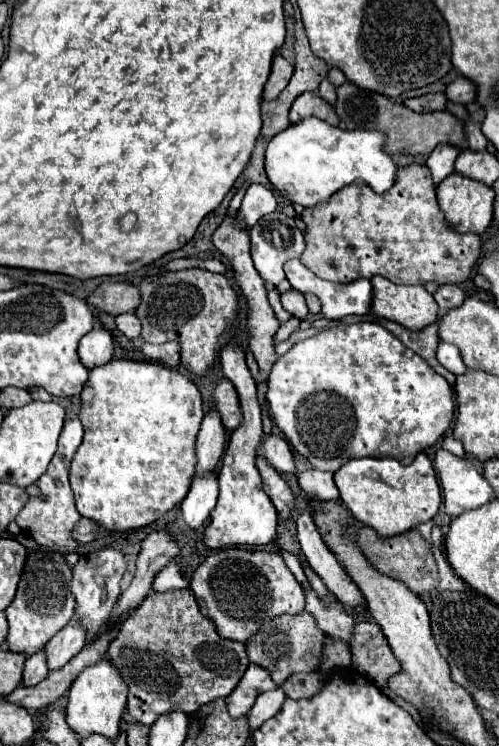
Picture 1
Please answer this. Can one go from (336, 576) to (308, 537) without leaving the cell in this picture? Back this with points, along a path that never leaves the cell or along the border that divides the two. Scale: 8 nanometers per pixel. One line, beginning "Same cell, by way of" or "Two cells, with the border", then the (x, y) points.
Same cell, by way of (325, 559)

